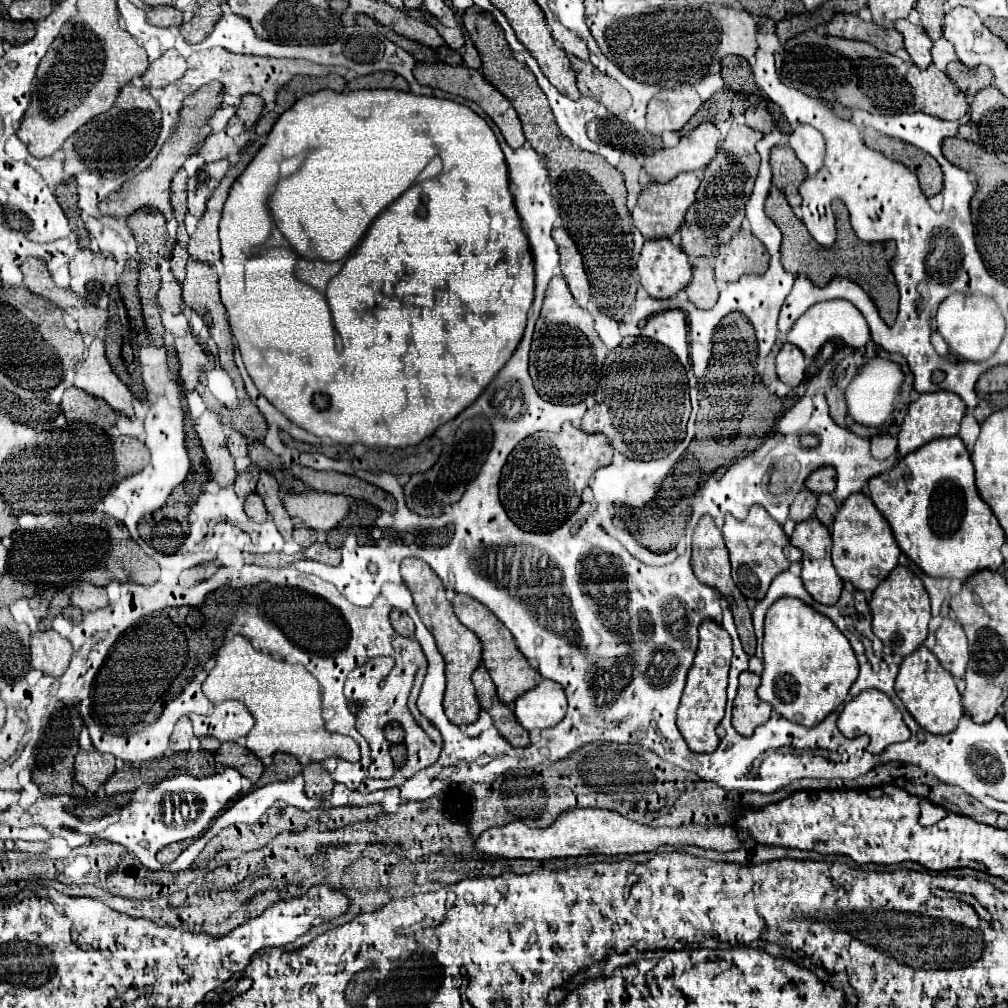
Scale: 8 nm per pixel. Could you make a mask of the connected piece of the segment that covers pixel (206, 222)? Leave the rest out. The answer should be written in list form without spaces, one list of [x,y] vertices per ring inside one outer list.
[[[252,143],[248,145],[242,153],[240,153],[240,161],[230,167],[230,171],[226,173],[226,177],[222,179],[222,183],[216,187],[214,195],[208,201],[208,207],[202,215],[202,219],[198,221],[196,231],[190,235],[188,241],[188,253],[192,259],[196,261],[206,261],[206,263],[214,263],[220,259],[220,241],[218,241],[218,221],[222,215],[222,207],[228,199],[228,191],[232,187],[232,183],[240,177],[240,173],[246,169],[246,165],[254,159],[254,155],[258,153],[260,145]]]

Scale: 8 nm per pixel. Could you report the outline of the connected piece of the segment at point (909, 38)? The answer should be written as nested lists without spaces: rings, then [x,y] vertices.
[[[900,19],[896,23],[896,29],[904,35],[904,49],[910,53],[914,65],[926,69],[932,63],[932,41],[926,31],[920,25],[912,25],[908,19]]]

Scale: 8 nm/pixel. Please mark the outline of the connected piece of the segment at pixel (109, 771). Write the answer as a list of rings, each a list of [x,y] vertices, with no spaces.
[[[96,749],[76,755],[76,781],[90,793],[96,793],[116,773],[116,757],[102,755]]]

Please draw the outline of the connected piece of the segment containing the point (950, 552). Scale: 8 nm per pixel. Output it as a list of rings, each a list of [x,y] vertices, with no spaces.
[[[960,437],[936,439],[930,441],[930,445],[926,443],[926,447],[920,447],[918,451],[914,451],[914,455],[906,455],[892,471],[870,479],[868,489],[870,499],[890,523],[902,553],[910,561],[914,561],[926,575],[966,581],[976,571],[998,571],[1002,567],[1004,557],[1000,547],[1006,543],[1006,535],[998,525],[998,519],[994,519],[990,507],[986,507],[978,495],[970,453]]]

